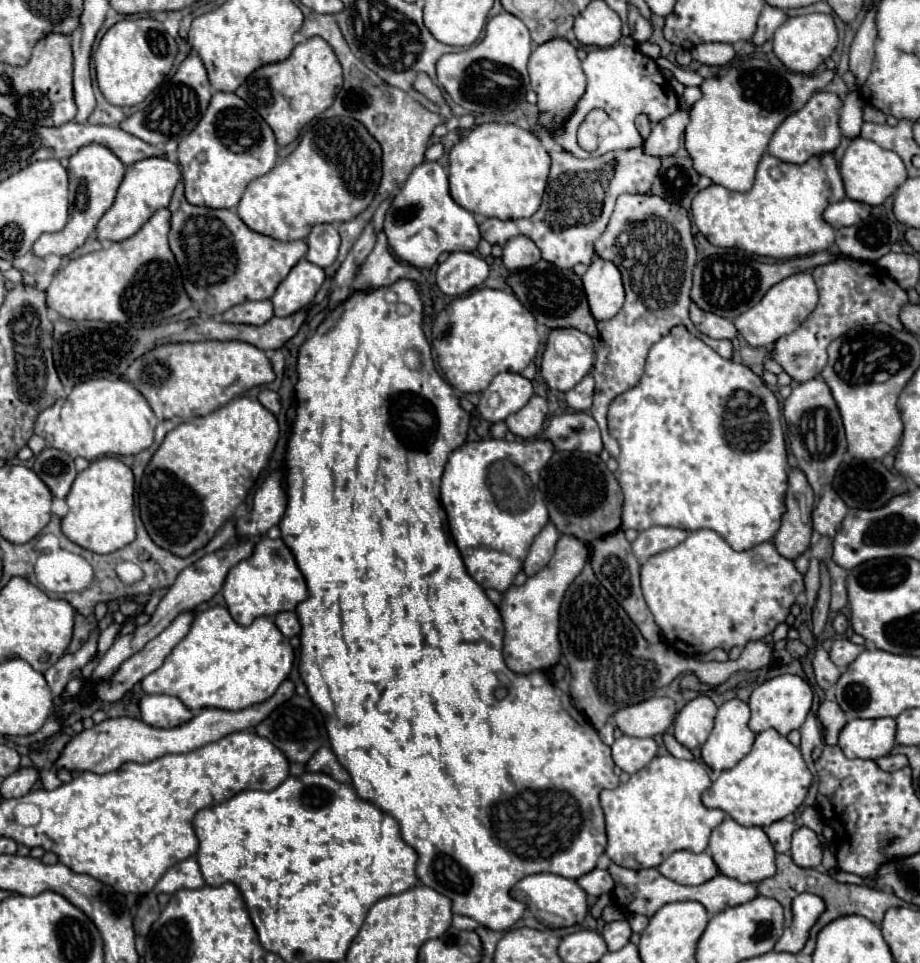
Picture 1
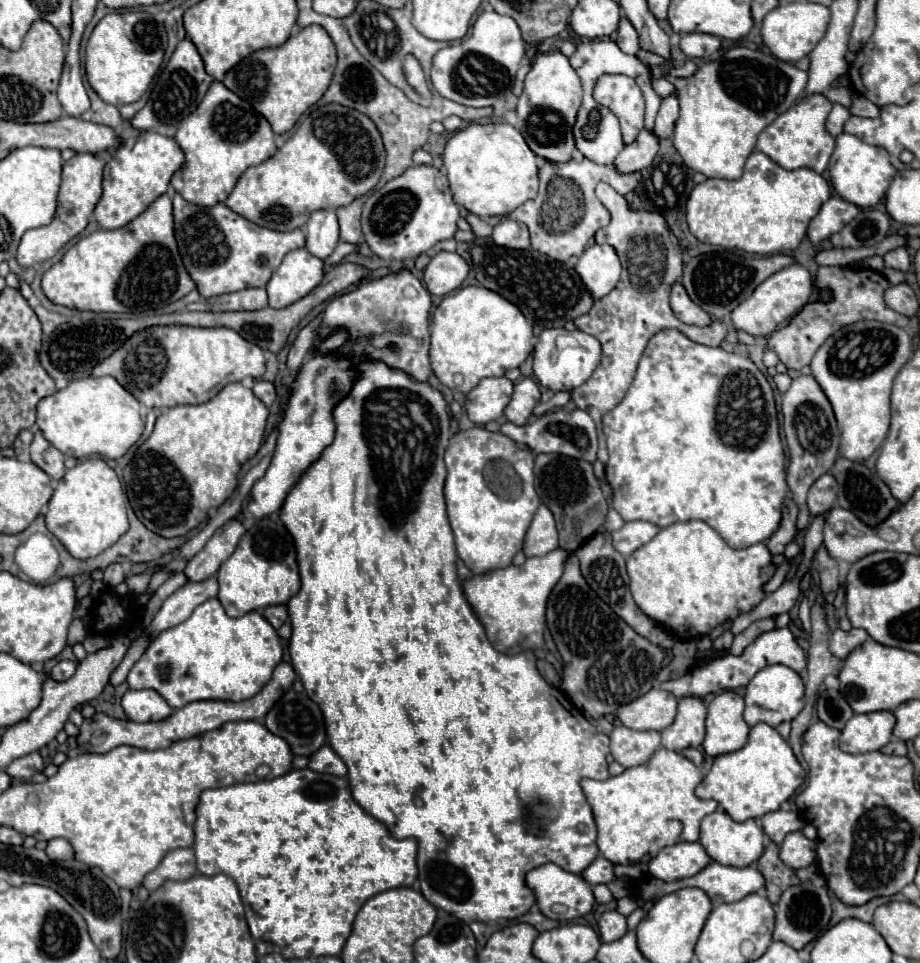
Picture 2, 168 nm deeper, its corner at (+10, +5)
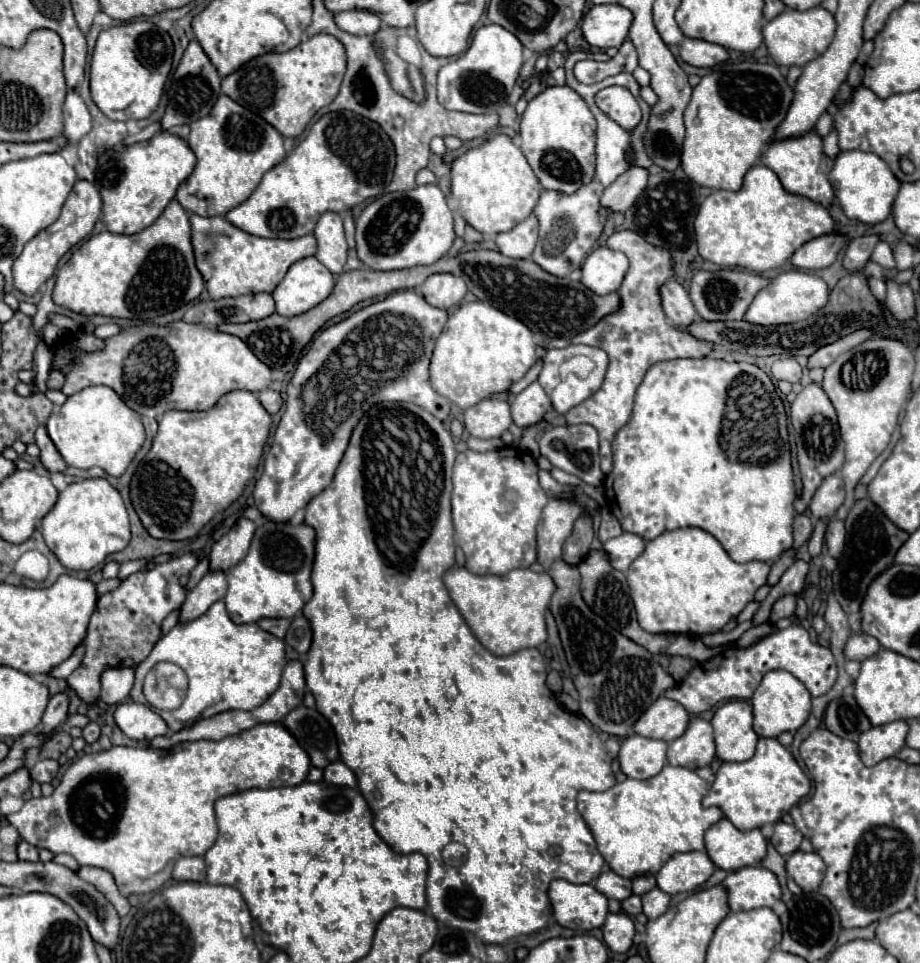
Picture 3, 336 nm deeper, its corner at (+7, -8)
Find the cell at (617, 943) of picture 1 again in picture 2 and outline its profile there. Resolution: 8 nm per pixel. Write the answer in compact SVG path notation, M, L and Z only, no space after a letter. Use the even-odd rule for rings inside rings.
M608 910L598 920L602 942L614 942L626 934L626 916L618 910Z

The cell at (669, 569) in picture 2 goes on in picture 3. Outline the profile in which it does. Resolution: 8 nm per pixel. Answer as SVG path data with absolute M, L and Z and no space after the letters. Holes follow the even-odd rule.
M697 527L667 531L647 541L645 551L627 571L637 621L645 631L695 637L721 631L755 597L755 591L767 583L767 577L767 563L733 561L711 533Z

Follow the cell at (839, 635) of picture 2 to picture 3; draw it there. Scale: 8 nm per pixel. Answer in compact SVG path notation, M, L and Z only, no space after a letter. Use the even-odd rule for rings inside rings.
M857 633L851 635L849 641L845 643L845 659L849 661L865 661L871 655L875 655L879 651L879 641L875 637Z

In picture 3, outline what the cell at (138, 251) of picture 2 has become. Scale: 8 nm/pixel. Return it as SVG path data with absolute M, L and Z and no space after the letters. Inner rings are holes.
M173 199L159 219L135 235L103 231L85 241L59 269L53 301L85 317L105 315L119 319L153 321L191 301L203 291L203 277L195 267L189 215ZM155 265L155 285L153 285Z

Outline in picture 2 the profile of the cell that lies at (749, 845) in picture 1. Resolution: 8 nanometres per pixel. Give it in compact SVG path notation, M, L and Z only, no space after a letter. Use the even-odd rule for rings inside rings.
M718 808L716 812L708 814L702 820L700 826L700 844L706 848L708 856L724 866L750 866L754 864L762 852L764 852L764 832L762 828L758 828L756 820L746 820L746 822L734 822L722 808Z

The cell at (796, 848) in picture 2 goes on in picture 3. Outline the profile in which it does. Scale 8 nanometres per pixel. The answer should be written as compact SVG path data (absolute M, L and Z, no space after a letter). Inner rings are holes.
M795 851L787 857L787 875L803 889L803 891L815 891L823 879L825 863L817 853L803 853Z

